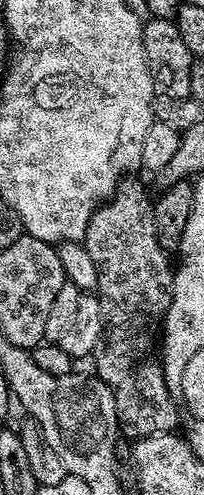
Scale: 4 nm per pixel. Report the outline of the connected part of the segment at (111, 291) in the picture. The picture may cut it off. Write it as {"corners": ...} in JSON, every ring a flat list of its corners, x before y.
{"corners":[[137,176,122,178,117,191,97,207,87,224,83,241,95,263,95,293,103,308,103,332,95,351,95,374,114,394,120,433,124,437,126,434,129,440,136,440,176,431,179,426,179,406,171,388,165,383,165,368,159,357,159,335,173,295,174,267,171,262,169,266,170,255,155,236,153,202,145,195,145,186]]}

